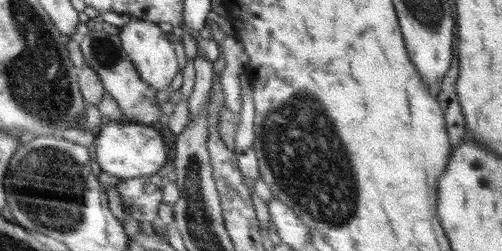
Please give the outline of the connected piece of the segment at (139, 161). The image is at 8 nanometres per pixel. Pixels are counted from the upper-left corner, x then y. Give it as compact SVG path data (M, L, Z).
M105 120L99 126L96 135L93 144L95 147L95 157L101 168L101 172L105 172L109 176L117 176L121 180L151 176L159 172L161 168L167 166L166 143L163 141L161 132L155 130L151 124L139 124L131 121L120 124L117 121Z

